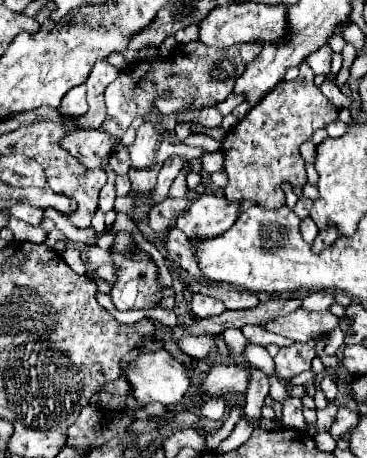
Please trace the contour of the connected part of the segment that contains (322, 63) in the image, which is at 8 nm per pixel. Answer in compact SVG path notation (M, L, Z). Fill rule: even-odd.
M325 44L307 57L307 63L315 75L327 75L331 69L333 51L329 44Z

